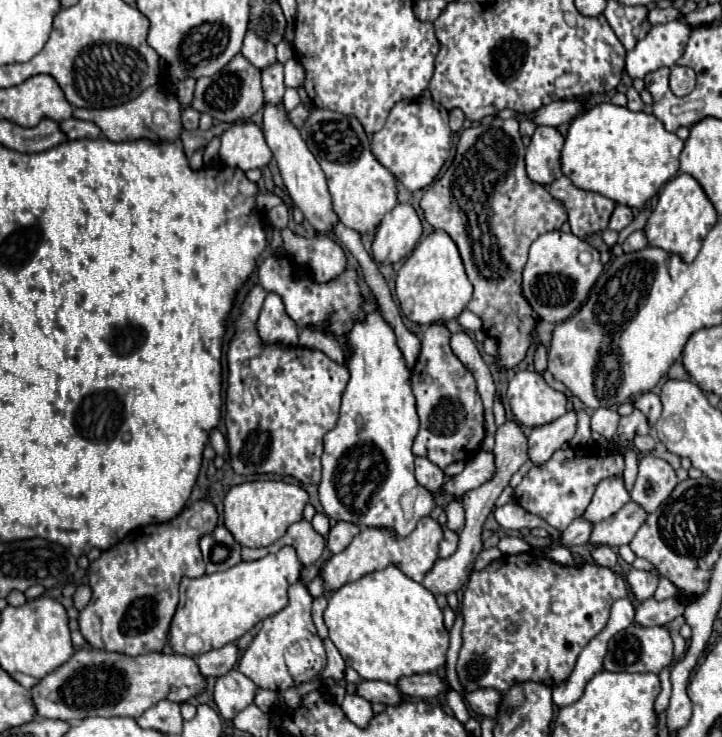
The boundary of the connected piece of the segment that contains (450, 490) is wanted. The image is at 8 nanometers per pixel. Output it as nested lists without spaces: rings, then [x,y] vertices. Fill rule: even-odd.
[[[480,449],[478,455],[470,463],[466,463],[466,469],[446,483],[446,493],[448,495],[464,495],[464,491],[476,489],[482,483],[490,481],[494,477],[494,473],[496,473],[494,453]]]

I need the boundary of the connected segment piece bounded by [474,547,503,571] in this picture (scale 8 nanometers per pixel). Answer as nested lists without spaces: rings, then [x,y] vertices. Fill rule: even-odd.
[[[497,547],[484,549],[481,551],[475,561],[474,569],[476,569],[476,571],[479,571],[480,569],[486,567],[488,563],[491,563],[496,559],[500,559],[501,557],[503,557],[503,554]]]

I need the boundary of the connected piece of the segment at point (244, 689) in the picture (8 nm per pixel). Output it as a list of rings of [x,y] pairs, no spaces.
[[[232,669],[226,675],[218,677],[214,701],[224,719],[234,719],[242,709],[252,705],[256,693],[258,685],[238,669]]]

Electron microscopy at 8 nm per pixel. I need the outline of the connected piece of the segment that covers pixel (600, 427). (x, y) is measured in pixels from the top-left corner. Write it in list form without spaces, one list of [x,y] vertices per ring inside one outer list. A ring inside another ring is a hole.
[[[596,409],[592,419],[590,419],[590,429],[600,433],[606,439],[612,439],[616,435],[618,421],[620,421],[620,415],[616,411],[612,411],[612,409]]]

